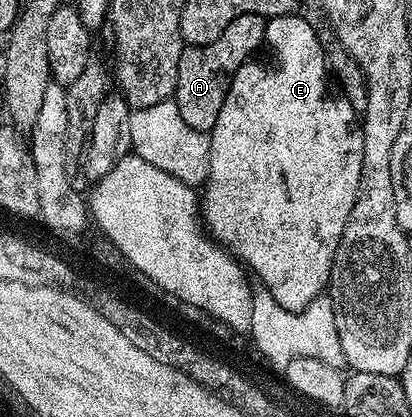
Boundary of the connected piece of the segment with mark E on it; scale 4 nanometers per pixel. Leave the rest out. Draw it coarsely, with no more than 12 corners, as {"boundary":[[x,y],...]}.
{"boundary":[[267,22],[201,220],[287,311],[331,283],[363,130],[315,25]]}

